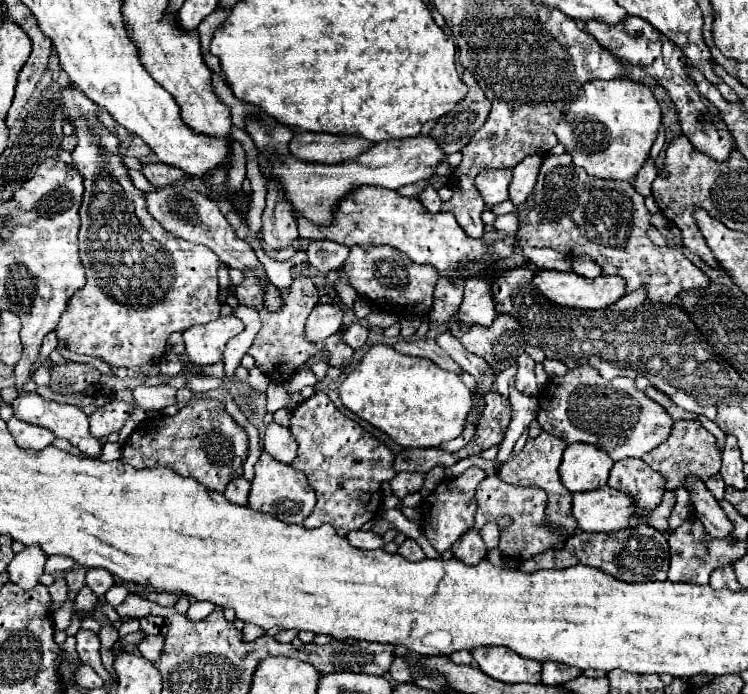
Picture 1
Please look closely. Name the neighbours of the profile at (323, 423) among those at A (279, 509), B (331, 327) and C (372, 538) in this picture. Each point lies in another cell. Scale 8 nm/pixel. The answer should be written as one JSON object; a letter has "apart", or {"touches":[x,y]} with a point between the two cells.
{"A":{"touches":[310,486]},"B":"apart","C":{"touches":[352,529]}}

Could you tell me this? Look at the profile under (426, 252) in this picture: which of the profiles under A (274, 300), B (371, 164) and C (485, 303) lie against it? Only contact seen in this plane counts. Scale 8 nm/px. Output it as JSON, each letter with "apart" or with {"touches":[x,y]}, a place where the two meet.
{"A":"apart","B":{"touches":[339,200]},"C":{"touches":[476,274]}}

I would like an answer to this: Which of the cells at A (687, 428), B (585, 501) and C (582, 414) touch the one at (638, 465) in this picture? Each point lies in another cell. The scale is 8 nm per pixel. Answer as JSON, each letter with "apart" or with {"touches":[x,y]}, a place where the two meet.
{"A":{"touches":[656,472]},"B":{"touches":[628,496]},"C":{"touches":[628,457]}}

